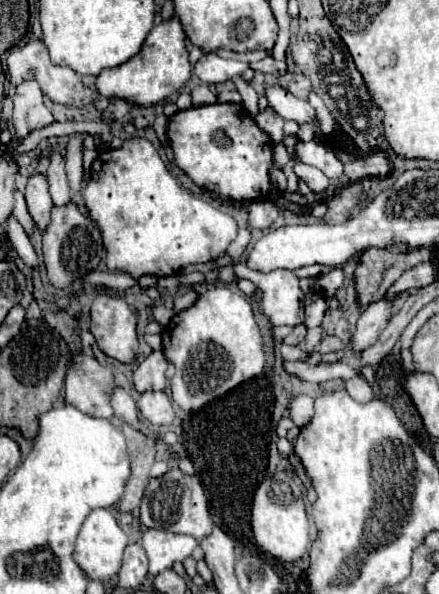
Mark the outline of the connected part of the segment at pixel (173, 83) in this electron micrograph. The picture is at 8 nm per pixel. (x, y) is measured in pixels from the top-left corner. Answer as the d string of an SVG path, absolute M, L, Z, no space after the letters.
M173 16L153 26L141 52L133 56L133 60L127 60L125 64L121 64L121 68L101 72L101 76L97 76L97 90L107 98L127 98L133 100L135 104L151 106L181 90L189 80L189 76L191 76L191 64L189 64L189 50L185 46L185 32L181 20Z

